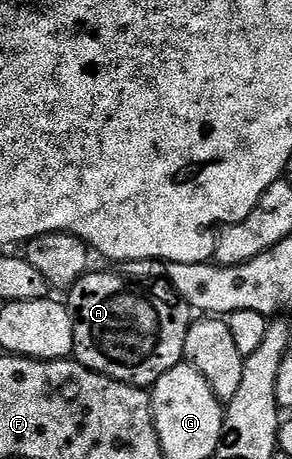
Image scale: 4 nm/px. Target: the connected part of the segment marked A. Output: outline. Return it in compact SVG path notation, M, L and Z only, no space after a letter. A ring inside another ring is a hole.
M86 273L67 293L73 315L72 356L83 367L116 381L153 386L171 367L182 364L185 356L191 310L186 301L172 300L156 297L125 275Z

